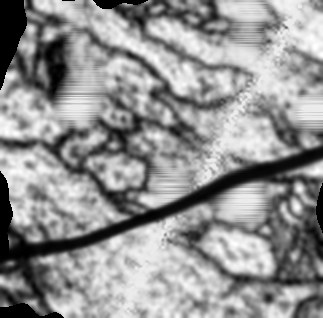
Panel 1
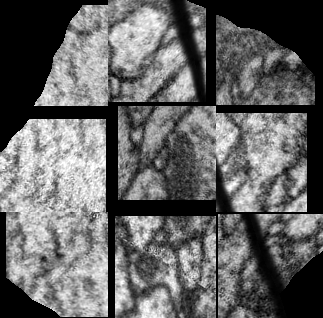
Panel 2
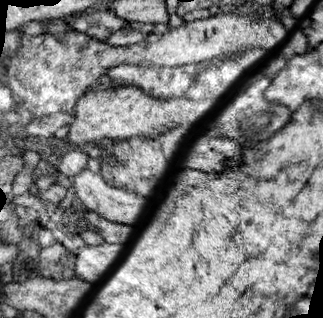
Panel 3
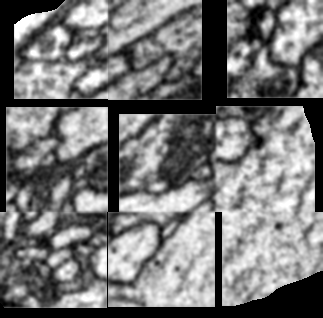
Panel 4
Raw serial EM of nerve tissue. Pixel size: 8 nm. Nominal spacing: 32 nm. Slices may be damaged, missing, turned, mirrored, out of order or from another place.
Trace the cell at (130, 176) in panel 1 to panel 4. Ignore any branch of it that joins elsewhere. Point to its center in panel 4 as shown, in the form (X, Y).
(229, 139)

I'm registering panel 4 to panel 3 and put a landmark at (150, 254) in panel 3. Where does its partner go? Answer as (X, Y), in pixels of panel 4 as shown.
(191, 244)

